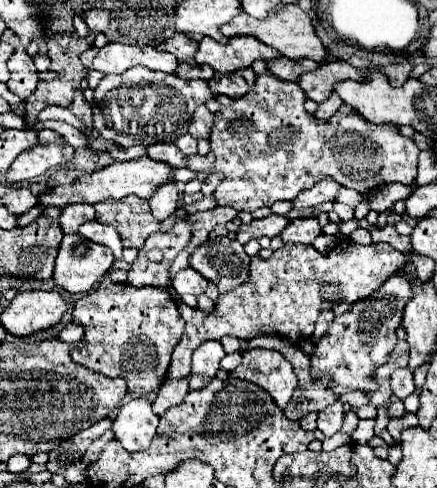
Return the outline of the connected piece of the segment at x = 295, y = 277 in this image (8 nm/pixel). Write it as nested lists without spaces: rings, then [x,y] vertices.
[[[343,237],[337,247],[323,255],[311,245],[289,247],[289,243],[275,251],[269,259],[251,259],[249,283],[219,297],[215,313],[191,309],[179,303],[181,317],[185,319],[185,333],[173,351],[167,379],[181,379],[191,373],[191,355],[205,341],[219,341],[225,335],[237,339],[253,339],[257,335],[279,335],[291,343],[309,339],[323,309],[331,309],[335,303],[355,303],[377,291],[393,273],[405,265],[405,255],[387,243],[355,245]]]

